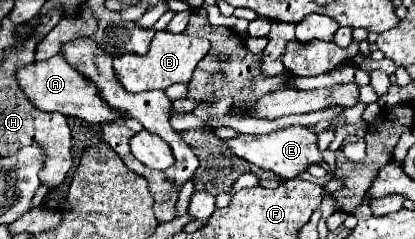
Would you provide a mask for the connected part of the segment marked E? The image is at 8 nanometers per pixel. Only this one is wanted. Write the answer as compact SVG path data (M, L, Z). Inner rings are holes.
M288 127L264 135L236 135L224 139L224 145L228 145L236 157L286 179L294 179L300 171L308 169L312 163L322 163L322 153L318 151L316 145L316 135L310 133L306 127Z

